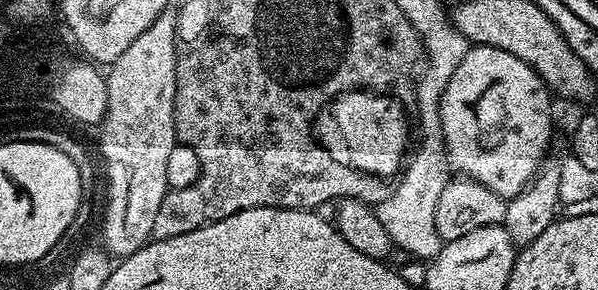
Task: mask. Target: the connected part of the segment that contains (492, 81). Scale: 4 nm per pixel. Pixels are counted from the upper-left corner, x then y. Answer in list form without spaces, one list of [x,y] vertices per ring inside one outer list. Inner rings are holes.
[[[472,45],[466,59],[458,63],[454,79],[446,83],[446,91],[440,100],[444,152],[448,154],[449,170],[490,187],[490,191],[499,197],[517,197],[545,164],[544,156],[552,141],[552,101],[554,97],[548,84],[518,59],[518,55],[510,55],[510,51],[502,51],[493,45]]]

